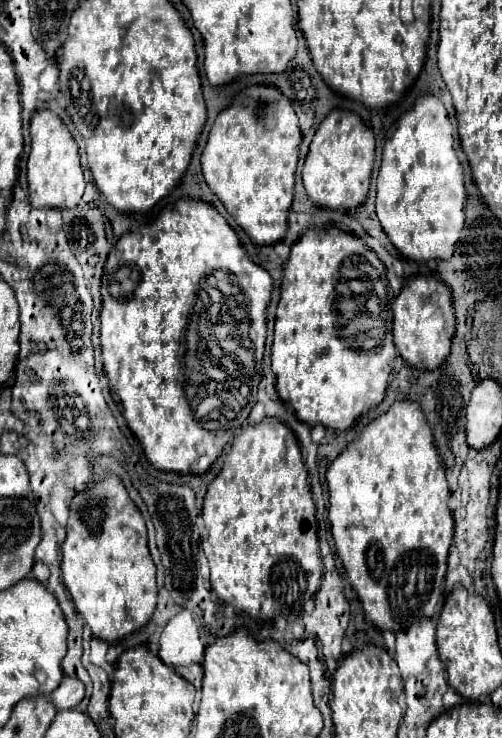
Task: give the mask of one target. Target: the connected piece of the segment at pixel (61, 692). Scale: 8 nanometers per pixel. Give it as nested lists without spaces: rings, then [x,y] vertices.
[[[65,677],[61,685],[49,695],[53,705],[79,705],[79,701],[85,695],[85,687],[79,679],[69,679]]]

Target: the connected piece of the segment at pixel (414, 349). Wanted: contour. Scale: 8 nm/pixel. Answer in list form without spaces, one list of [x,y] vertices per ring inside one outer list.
[[[433,275],[409,277],[391,309],[393,343],[399,355],[413,367],[439,367],[451,351],[451,339],[455,333],[455,311],[449,287]]]

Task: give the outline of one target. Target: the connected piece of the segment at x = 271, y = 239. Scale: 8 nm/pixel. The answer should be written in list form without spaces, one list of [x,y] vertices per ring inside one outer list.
[[[251,85],[223,107],[211,127],[207,145],[201,155],[201,169],[211,191],[225,203],[233,219],[247,231],[253,243],[273,245],[285,237],[287,215],[293,201],[295,169],[299,161],[301,131],[291,101],[273,85]]]

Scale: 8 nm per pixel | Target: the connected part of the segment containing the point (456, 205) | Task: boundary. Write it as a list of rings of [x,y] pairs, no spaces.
[[[421,95],[413,107],[397,119],[397,131],[383,147],[383,161],[377,175],[377,217],[399,253],[407,259],[427,261],[427,259],[449,259],[453,247],[459,241],[459,231],[463,227],[465,203],[465,185],[463,185],[463,167],[453,149],[451,125],[443,103],[435,95]]]

